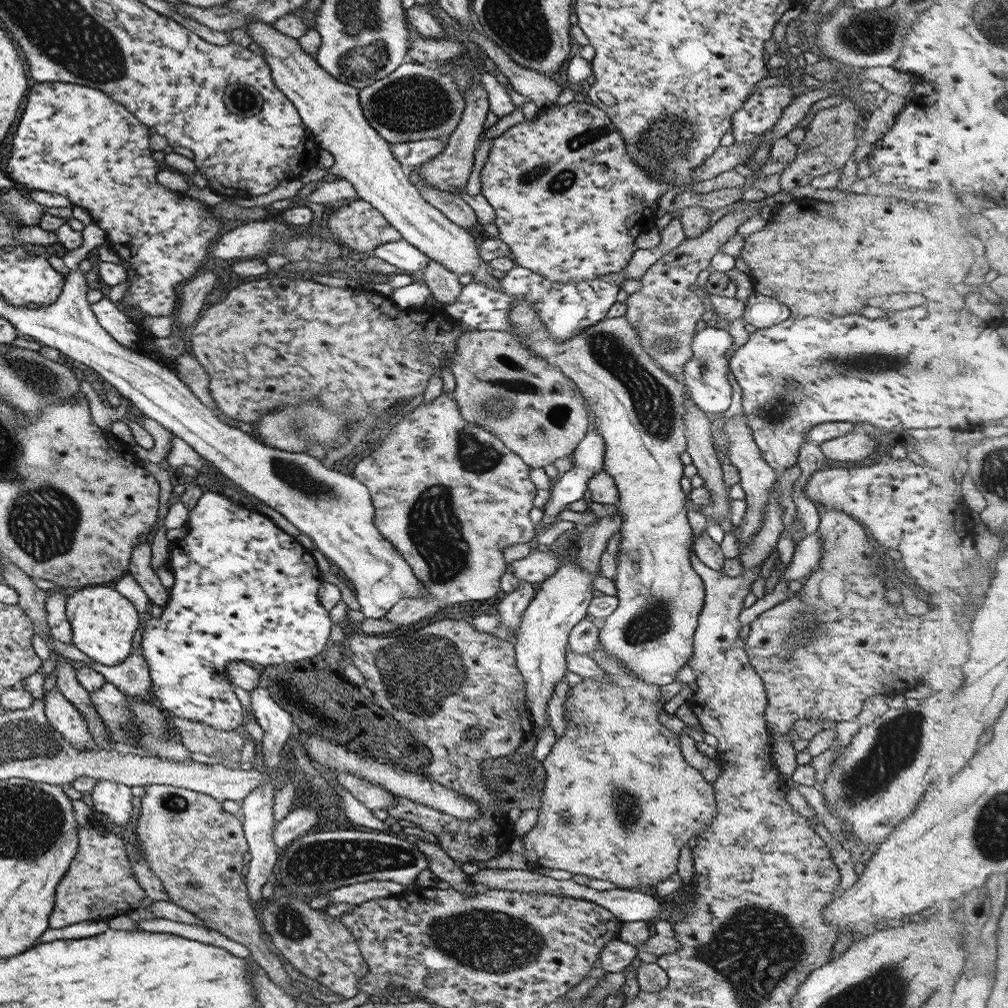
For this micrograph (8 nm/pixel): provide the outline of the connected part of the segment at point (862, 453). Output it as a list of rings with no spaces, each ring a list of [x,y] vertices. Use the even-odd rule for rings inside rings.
[[[853,431],[841,437],[831,438],[819,444],[825,460],[859,462],[875,448],[875,441],[861,431]]]

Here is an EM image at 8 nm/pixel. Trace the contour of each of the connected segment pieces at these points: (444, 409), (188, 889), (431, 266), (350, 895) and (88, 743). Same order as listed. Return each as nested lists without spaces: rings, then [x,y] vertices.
[[[441,391],[440,394],[429,404],[419,405],[412,413],[405,414],[401,420],[394,424],[388,435],[382,440],[381,444],[370,451],[368,456],[359,459],[356,463],[351,476],[363,483],[367,487],[369,496],[374,508],[375,528],[396,548],[396,551],[403,557],[403,560],[411,567],[413,574],[419,579],[419,582],[426,588],[428,594],[424,598],[402,598],[395,603],[384,615],[383,620],[395,624],[406,626],[407,624],[417,623],[425,617],[434,614],[443,606],[455,605],[466,600],[478,600],[488,602],[492,600],[494,594],[499,592],[501,574],[506,571],[507,563],[501,556],[503,549],[512,543],[527,543],[533,536],[536,536],[534,525],[529,519],[528,511],[531,510],[531,502],[535,496],[535,485],[528,477],[529,467],[517,456],[511,452],[494,434],[489,433],[479,425],[472,425],[465,422],[459,416],[459,409],[451,393]]]
[[[147,783],[139,791],[139,814],[135,822],[135,838],[144,862],[149,870],[163,885],[167,899],[177,907],[190,912],[198,918],[209,930],[216,930],[227,938],[246,946],[251,953],[249,960],[257,963],[269,976],[269,980],[280,989],[290,990],[291,980],[287,976],[277,957],[271,954],[261,939],[261,924],[258,915],[247,898],[246,880],[241,875],[243,868],[243,854],[248,852],[248,846],[243,836],[242,822],[238,815],[226,812],[221,803],[214,798],[187,790],[183,787],[158,785]]]
[[[430,258],[422,272],[421,283],[430,290],[430,296],[443,305],[453,304],[457,300],[461,292],[457,275],[449,273],[442,264]]]
[[[370,880],[342,886],[328,891],[330,904],[347,903],[359,905],[365,901],[397,895],[404,887],[390,880]]]
[[[57,689],[43,696],[46,721],[75,749],[93,750],[96,743],[87,732],[80,712]]]

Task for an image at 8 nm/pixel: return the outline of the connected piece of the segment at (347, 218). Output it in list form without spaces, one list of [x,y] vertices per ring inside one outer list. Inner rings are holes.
[[[360,199],[336,208],[325,220],[334,241],[358,252],[369,254],[380,244],[401,239],[373,206]]]

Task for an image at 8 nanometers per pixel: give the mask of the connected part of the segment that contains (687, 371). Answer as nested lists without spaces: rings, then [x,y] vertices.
[[[705,327],[696,332],[691,339],[690,357],[682,364],[682,379],[686,392],[694,403],[710,417],[718,416],[720,412],[729,408],[729,398],[731,398],[731,386],[727,381],[728,359],[725,352],[731,348],[733,338],[724,329]]]

